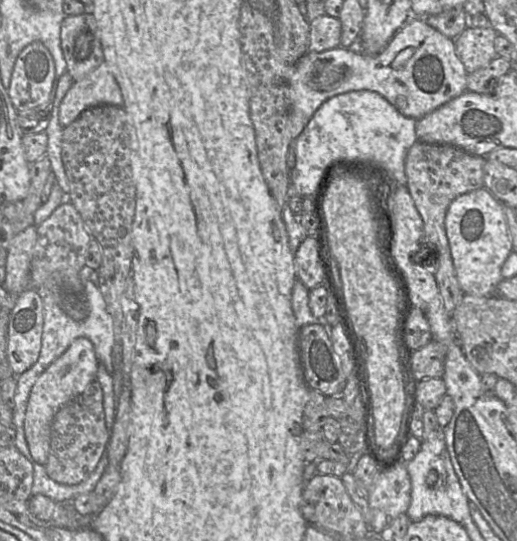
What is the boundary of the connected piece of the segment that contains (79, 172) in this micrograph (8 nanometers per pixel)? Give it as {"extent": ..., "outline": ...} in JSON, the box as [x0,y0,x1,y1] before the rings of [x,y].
{"extent":[61,105,136,323],"outline":[[[99,105],[83,111],[63,128],[61,155],[69,182],[70,193],[67,199],[79,212],[92,239],[96,239],[101,246],[102,262],[97,269],[98,288],[103,295],[106,310],[114,323],[123,323],[123,294],[132,268],[132,223],[136,200],[130,167],[130,121],[125,111],[121,107],[110,105]]]}

